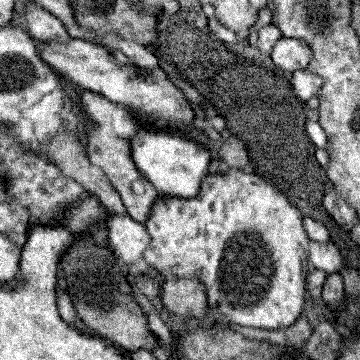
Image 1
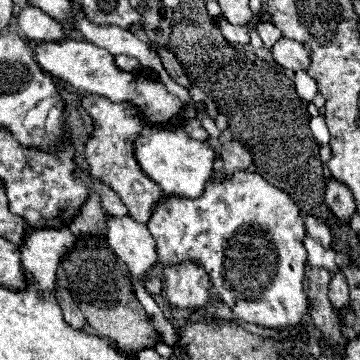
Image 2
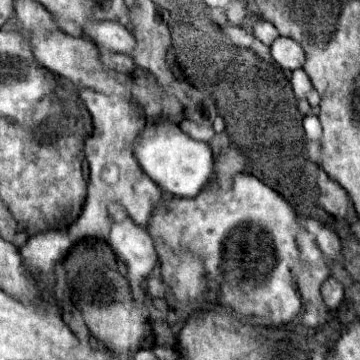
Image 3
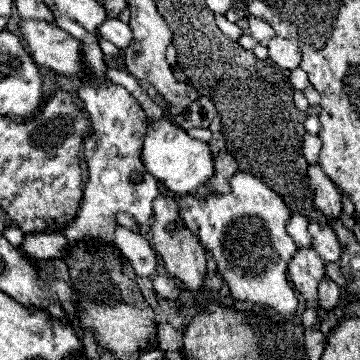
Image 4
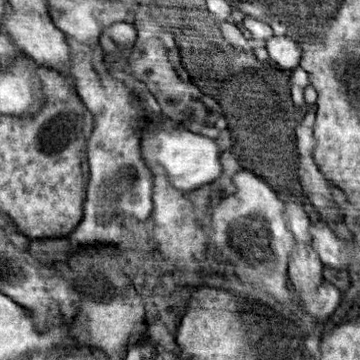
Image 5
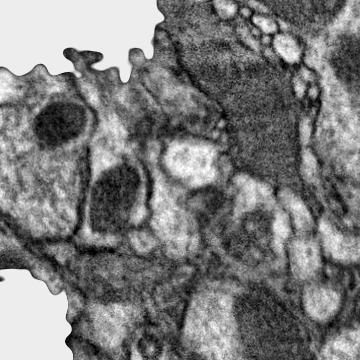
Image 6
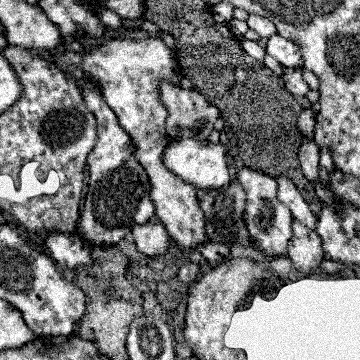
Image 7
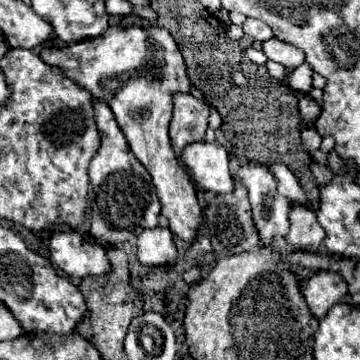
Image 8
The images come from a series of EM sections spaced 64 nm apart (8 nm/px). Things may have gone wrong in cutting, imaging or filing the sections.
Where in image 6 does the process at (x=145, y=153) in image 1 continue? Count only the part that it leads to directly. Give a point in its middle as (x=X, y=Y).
(x=195, y=163)

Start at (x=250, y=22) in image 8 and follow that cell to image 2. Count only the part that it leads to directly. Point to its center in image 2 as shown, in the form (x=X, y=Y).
(x=268, y=32)

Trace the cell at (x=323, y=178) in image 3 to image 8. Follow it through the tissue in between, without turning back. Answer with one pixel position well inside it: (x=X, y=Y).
(x=311, y=142)

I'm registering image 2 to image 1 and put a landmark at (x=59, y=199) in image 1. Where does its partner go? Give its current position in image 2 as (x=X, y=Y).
(x=58, y=200)

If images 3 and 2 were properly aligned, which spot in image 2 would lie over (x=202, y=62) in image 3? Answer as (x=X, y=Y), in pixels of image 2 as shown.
(x=204, y=59)

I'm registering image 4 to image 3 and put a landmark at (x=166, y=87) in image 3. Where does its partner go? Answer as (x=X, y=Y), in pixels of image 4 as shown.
(x=166, y=88)

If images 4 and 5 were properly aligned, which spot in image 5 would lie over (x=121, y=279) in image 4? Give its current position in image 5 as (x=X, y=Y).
(x=116, y=277)

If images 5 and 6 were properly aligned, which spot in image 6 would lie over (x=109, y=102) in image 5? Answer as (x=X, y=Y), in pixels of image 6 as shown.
(x=107, y=99)

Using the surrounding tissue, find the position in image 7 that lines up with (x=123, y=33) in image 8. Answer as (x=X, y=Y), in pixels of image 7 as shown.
(x=115, y=38)

